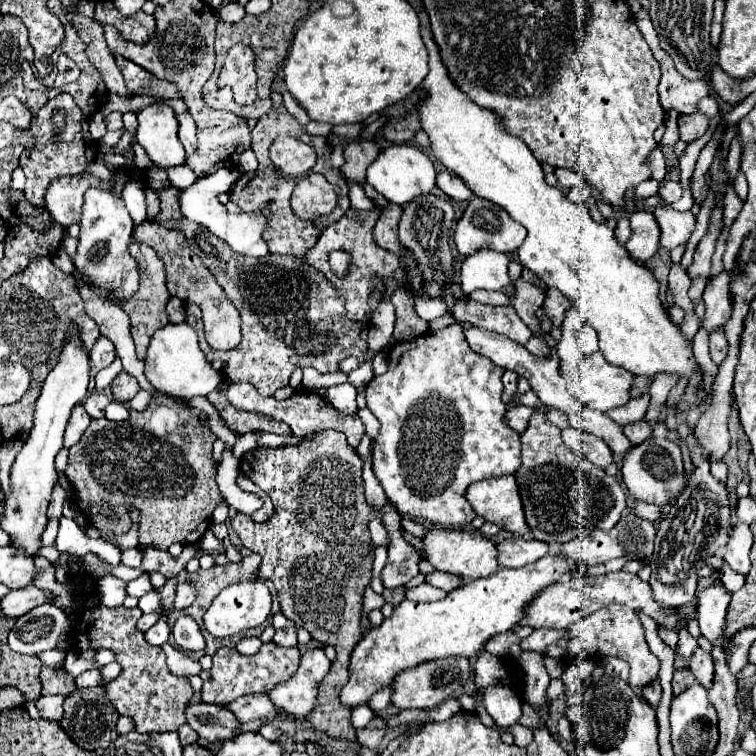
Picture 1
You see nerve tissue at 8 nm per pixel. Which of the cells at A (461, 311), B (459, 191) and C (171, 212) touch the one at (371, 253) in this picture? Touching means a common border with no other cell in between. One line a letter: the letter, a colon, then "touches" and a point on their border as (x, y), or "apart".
A: apart
B: apart
C: touches (336, 289)

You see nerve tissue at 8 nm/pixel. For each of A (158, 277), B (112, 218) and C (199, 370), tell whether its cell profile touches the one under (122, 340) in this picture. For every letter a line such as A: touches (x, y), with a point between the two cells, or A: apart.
A: touches (131, 335)
B: touches (94, 291)
C: touches (147, 379)

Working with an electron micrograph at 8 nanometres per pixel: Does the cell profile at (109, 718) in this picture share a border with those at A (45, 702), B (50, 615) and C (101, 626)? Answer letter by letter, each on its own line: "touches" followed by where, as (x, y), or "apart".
A: touches (63, 709)
B: apart
C: touches (110, 701)

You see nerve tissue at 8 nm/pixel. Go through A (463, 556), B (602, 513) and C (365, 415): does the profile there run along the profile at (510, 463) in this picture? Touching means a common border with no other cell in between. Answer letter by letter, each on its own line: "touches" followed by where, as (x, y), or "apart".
A: touches (447, 527)
B: touches (521, 454)
C: touches (378, 428)

